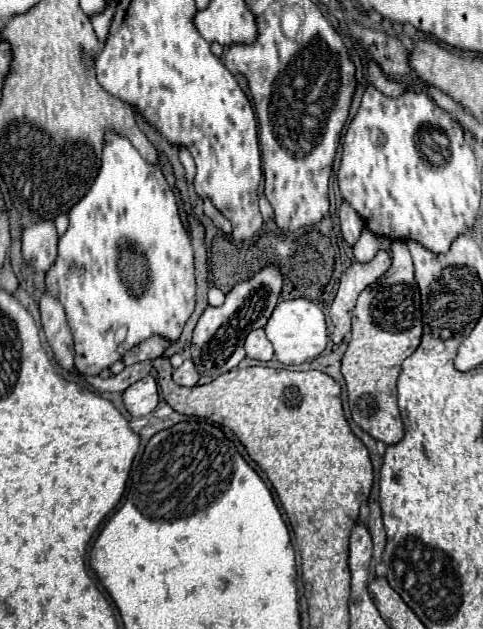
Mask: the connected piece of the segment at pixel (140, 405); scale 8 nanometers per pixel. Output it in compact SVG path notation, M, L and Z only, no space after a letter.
M143 376L123 392L123 404L133 418L147 416L159 402L153 376Z

